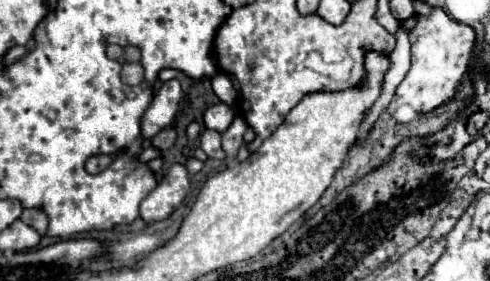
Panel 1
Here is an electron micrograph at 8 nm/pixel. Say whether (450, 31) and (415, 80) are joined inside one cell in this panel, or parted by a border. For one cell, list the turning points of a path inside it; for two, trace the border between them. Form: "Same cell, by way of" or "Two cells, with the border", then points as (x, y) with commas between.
Same cell, by way of (438, 61)

